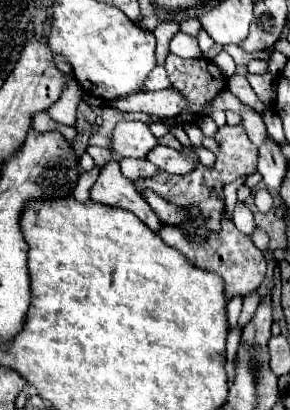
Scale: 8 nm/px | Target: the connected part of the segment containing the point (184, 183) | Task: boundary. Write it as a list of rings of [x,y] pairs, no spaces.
[[[222,126],[222,128],[218,128],[214,140],[218,142],[218,154],[216,154],[216,162],[212,168],[198,162],[198,168],[194,172],[188,172],[182,176],[156,172],[150,178],[134,180],[136,190],[142,194],[142,188],[150,188],[154,194],[164,196],[168,202],[172,202],[180,208],[186,208],[186,204],[194,204],[194,208],[198,208],[202,212],[202,218],[206,220],[206,228],[210,232],[220,232],[220,222],[222,222],[222,212],[224,212],[222,188],[224,188],[224,184],[236,180],[238,176],[248,174],[248,168],[250,168],[250,174],[252,174],[252,170],[256,170],[258,150],[254,148],[254,144],[250,144],[250,140],[244,132],[244,126]]]

